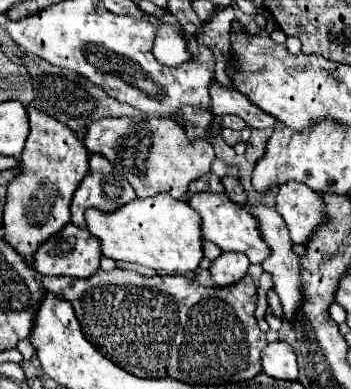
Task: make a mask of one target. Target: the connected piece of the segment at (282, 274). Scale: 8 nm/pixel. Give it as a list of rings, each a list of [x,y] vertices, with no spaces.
[[[250,205],[248,211],[256,217],[258,227],[260,227],[260,235],[270,247],[270,255],[268,255],[268,259],[264,259],[262,267],[264,267],[264,271],[268,271],[272,275],[274,289],[280,297],[282,307],[284,307],[284,315],[286,315],[288,321],[292,321],[296,309],[300,307],[300,303],[304,299],[304,289],[302,289],[302,283],[300,283],[300,257],[292,251],[292,241],[290,241],[286,223],[284,223],[284,219],[280,219],[280,213],[276,209],[266,207],[266,205]]]

